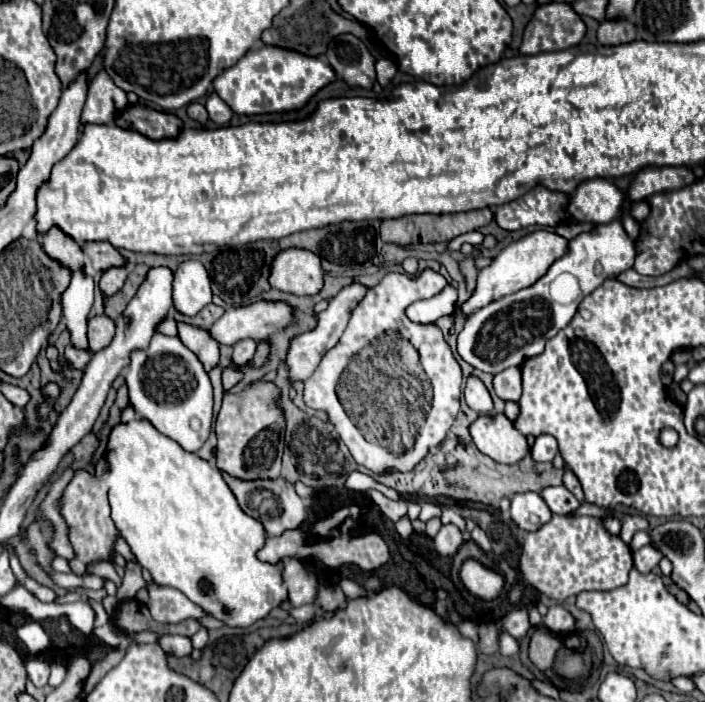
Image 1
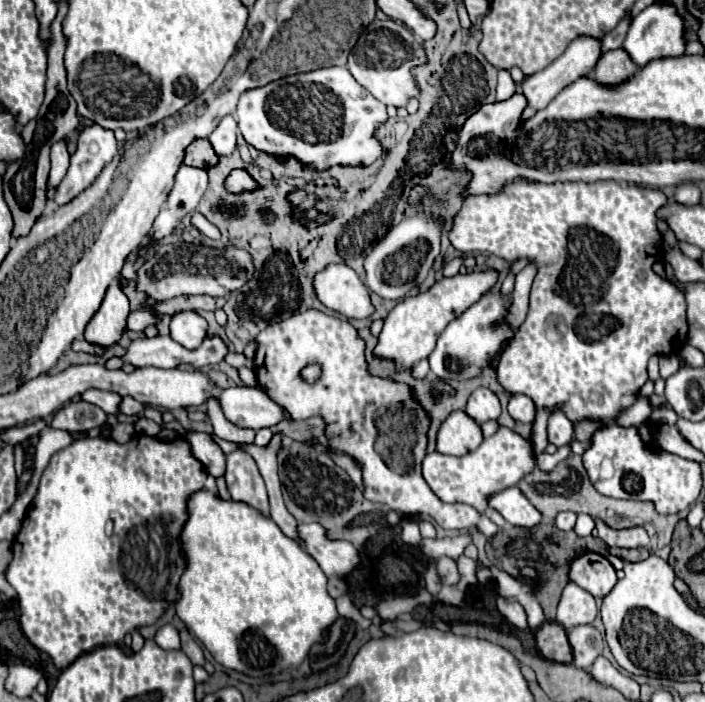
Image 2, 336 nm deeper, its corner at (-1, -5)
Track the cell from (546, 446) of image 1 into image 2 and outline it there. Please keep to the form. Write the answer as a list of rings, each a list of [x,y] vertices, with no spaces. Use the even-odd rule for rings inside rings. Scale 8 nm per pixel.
[[[556,411],[548,421],[548,441],[560,449],[568,445],[572,437],[574,437],[572,423],[566,419],[566,415],[562,415],[562,411]]]

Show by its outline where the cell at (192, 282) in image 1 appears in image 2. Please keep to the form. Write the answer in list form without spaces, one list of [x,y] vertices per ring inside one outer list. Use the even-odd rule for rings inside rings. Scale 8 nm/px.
[[[180,311],[170,321],[170,335],[180,345],[194,349],[206,335],[206,319],[196,311]]]

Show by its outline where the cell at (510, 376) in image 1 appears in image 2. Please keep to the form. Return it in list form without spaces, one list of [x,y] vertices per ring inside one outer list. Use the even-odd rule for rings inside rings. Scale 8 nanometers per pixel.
[[[512,395],[508,401],[508,413],[514,421],[532,423],[534,421],[534,403],[526,395]]]

